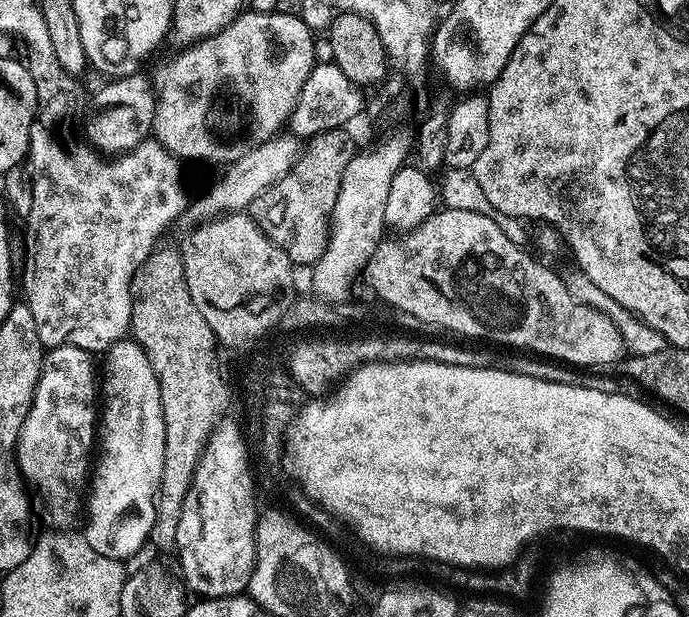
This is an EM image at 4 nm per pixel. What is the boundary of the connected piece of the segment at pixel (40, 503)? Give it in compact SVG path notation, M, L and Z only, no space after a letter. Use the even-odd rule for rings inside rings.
M73 344L47 349L32 405L16 439L16 464L26 481L32 511L48 530L72 530L76 519L82 516L82 501L90 480L90 457L98 436L98 368L92 365L92 360L93 353Z

